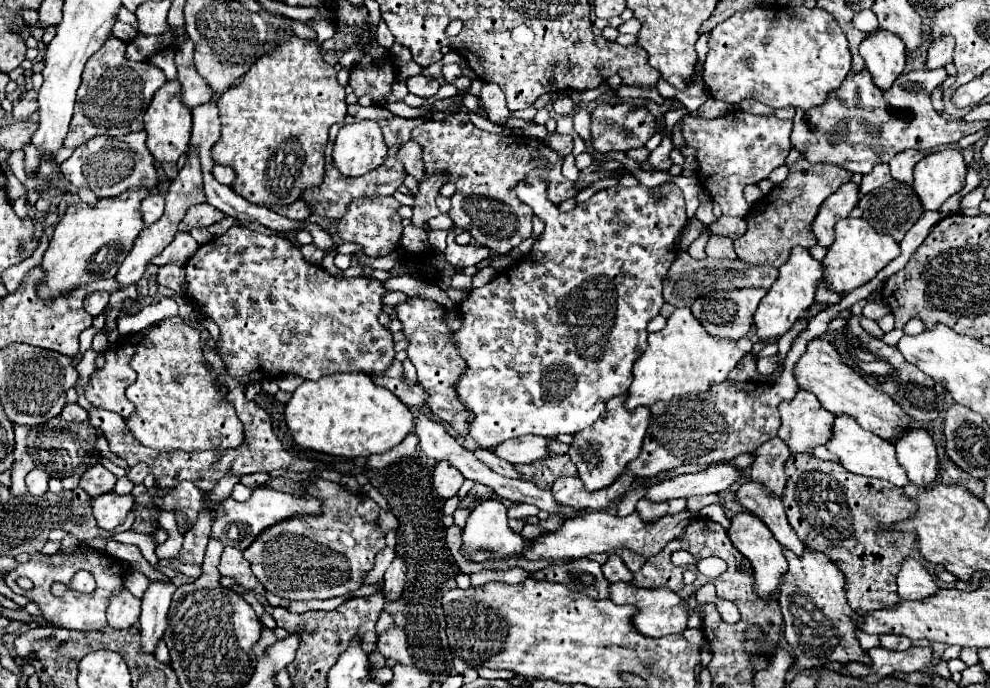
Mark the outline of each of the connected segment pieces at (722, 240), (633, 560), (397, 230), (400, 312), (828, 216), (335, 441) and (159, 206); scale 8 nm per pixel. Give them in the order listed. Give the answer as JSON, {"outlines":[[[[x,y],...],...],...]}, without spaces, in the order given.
{"outlines":[[[[711,235],[705,247],[707,255],[713,259],[721,259],[721,257],[737,257],[733,251],[733,241],[729,237],[721,237],[721,235]]],[[[623,549],[620,556],[621,559],[625,561],[627,569],[633,571],[633,573],[635,573],[643,563],[645,563],[645,557],[641,557],[641,555],[638,555],[629,549]]],[[[359,197],[351,201],[347,215],[339,221],[337,233],[343,241],[353,241],[363,245],[363,253],[369,257],[381,257],[391,251],[399,251],[401,239],[401,217],[397,215],[399,203],[393,197]]],[[[411,297],[405,303],[397,305],[397,317],[403,323],[403,333],[409,339],[407,355],[417,369],[417,381],[423,383],[425,391],[429,393],[427,405],[431,407],[431,411],[435,415],[439,415],[443,421],[447,421],[457,433],[467,433],[469,411],[463,407],[463,403],[459,399],[455,399],[457,397],[455,383],[457,383],[457,377],[463,371],[465,363],[459,357],[457,349],[453,347],[451,329],[445,325],[445,319],[443,319],[443,307],[435,301]]],[[[849,181],[849,183],[843,183],[833,195],[829,195],[821,203],[821,209],[813,221],[813,233],[819,241],[819,245],[829,247],[833,243],[835,223],[839,219],[847,217],[851,213],[851,209],[857,205],[857,201],[859,201],[859,185]]],[[[333,373],[319,381],[303,381],[285,403],[285,421],[301,447],[339,457],[385,453],[413,431],[409,407],[391,391],[375,385],[367,373]]],[[[155,193],[155,195],[149,195],[147,199],[143,199],[141,209],[139,209],[143,223],[145,225],[155,223],[163,215],[163,207],[165,207],[165,197],[161,193]]]]}

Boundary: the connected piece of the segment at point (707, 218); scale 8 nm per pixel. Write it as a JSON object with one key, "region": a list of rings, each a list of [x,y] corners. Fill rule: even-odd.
{"region":[[[707,201],[707,203],[701,203],[701,205],[699,205],[699,209],[697,209],[697,213],[695,213],[695,217],[697,217],[701,223],[705,223],[705,225],[711,225],[711,223],[715,221],[715,217],[713,217],[713,211],[711,211],[711,201]]]}

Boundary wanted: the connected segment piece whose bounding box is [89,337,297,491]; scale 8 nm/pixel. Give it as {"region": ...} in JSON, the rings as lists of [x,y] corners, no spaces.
{"region":[[[213,337],[207,339],[207,343],[201,351],[203,351],[203,357],[205,357],[205,363],[209,365],[209,369],[217,373],[217,383],[229,389],[227,395],[225,395],[225,401],[231,403],[237,409],[237,417],[241,419],[241,423],[245,427],[245,441],[239,447],[235,447],[231,451],[193,451],[193,453],[187,453],[187,451],[155,451],[151,447],[143,447],[131,433],[123,435],[123,429],[127,429],[125,421],[123,421],[121,415],[115,415],[113,411],[91,409],[89,411],[89,423],[93,427],[99,427],[105,433],[111,451],[117,453],[119,457],[125,457],[129,467],[137,465],[137,463],[147,463],[149,471],[155,475],[155,481],[157,481],[159,489],[173,489],[177,485],[177,481],[187,479],[187,481],[195,483],[199,489],[211,491],[211,487],[215,487],[215,483],[223,477],[247,475],[247,473],[255,473],[255,471],[271,473],[275,469],[291,469],[297,463],[297,459],[293,455],[289,455],[285,451],[285,447],[281,445],[279,437],[273,431],[271,417],[267,415],[267,411],[257,407],[255,401],[247,401],[245,395],[243,395],[245,393],[243,385],[239,385],[239,381],[235,381],[231,375],[225,373],[225,363],[221,361],[219,355],[213,353],[215,351]]]}

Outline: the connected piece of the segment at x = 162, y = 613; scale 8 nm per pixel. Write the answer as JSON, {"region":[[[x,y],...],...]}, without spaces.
{"region":[[[151,581],[143,593],[139,631],[143,651],[153,653],[157,639],[161,639],[167,625],[167,611],[171,605],[171,595],[175,593],[173,581]]]}

